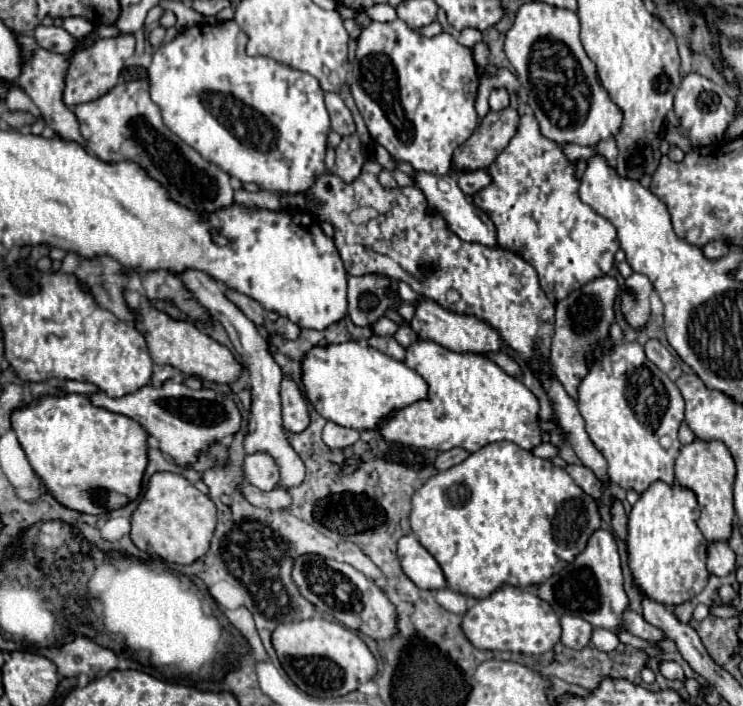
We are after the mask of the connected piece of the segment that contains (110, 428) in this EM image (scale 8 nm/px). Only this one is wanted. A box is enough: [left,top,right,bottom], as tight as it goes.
[11,393,147,513]

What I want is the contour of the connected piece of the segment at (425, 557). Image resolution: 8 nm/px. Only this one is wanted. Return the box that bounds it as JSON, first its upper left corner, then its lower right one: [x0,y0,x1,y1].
[399,535,447,589]

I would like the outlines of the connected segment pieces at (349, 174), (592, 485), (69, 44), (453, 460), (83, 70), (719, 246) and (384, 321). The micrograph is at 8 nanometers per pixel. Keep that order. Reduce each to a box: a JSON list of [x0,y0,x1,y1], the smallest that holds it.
[[335,135,363,183],[565,465,603,499],[35,25,77,53],[435,447,469,471],[65,33,135,109],[703,241,727,259],[373,317,399,335]]

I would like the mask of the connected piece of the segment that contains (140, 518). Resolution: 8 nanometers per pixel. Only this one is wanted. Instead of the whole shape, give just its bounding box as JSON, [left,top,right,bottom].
[131,473,217,565]

